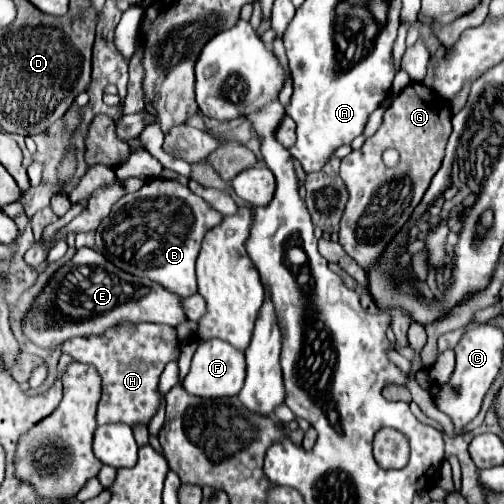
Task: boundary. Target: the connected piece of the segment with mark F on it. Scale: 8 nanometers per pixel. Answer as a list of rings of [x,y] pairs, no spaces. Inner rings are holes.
[[[213,338],[199,344],[191,362],[191,370],[183,380],[183,388],[199,398],[227,398],[239,394],[239,390],[243,388],[243,380],[245,380],[245,356],[237,352],[229,342]]]

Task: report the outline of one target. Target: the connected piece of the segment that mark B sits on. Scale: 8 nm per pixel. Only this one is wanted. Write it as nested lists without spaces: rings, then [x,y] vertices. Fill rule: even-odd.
[[[151,180],[135,194],[125,194],[99,224],[95,248],[123,272],[155,280],[177,296],[197,292],[195,260],[201,240],[213,226],[223,222],[223,214],[195,196],[187,186],[175,180]]]

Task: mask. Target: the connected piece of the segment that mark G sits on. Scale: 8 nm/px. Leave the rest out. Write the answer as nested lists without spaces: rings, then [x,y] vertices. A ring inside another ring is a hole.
[[[411,82],[385,110],[383,124],[379,130],[365,140],[365,144],[359,150],[353,150],[341,160],[341,180],[345,182],[345,188],[349,192],[347,208],[341,218],[341,230],[339,230],[339,244],[345,248],[345,252],[367,272],[377,262],[379,256],[383,256],[383,248],[387,242],[393,240],[393,236],[403,228],[403,224],[411,218],[411,212],[419,206],[423,194],[427,192],[431,184],[431,176],[439,170],[439,164],[443,162],[443,148],[447,146],[447,136],[451,134],[451,112],[449,102],[443,100],[437,92],[431,92],[419,82]],[[387,148],[395,148],[401,156],[399,164],[395,168],[385,168],[381,154]]]

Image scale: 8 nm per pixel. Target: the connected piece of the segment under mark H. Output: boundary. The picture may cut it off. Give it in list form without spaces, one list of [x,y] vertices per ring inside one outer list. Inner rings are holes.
[[[121,322],[103,336],[71,338],[63,344],[63,352],[71,354],[81,364],[93,364],[103,382],[103,394],[97,408],[97,424],[125,422],[149,424],[159,406],[159,376],[167,362],[177,360],[179,346],[175,328],[165,324],[131,324]]]

